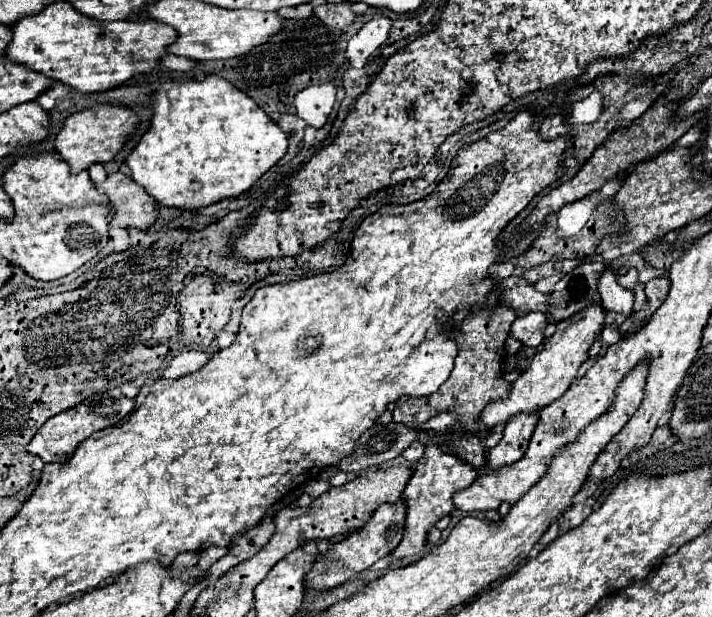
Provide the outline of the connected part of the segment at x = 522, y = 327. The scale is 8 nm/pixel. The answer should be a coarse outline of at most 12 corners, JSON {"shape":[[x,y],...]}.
{"shape":[[540,311],[516,317],[510,335],[526,347],[544,341],[548,319]]}

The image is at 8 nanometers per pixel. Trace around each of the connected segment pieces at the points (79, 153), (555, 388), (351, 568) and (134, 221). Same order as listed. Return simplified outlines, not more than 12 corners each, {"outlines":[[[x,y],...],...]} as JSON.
{"outlines":[[[126,107],[72,113],[54,147],[80,173],[110,161],[138,123]],[[602,305],[556,323],[510,395],[478,423],[504,427],[566,393],[604,325]],[[406,503],[380,505],[364,527],[320,553],[306,577],[332,589],[402,539]],[[124,173],[98,191],[114,209],[110,227],[148,229],[158,203]]]}

